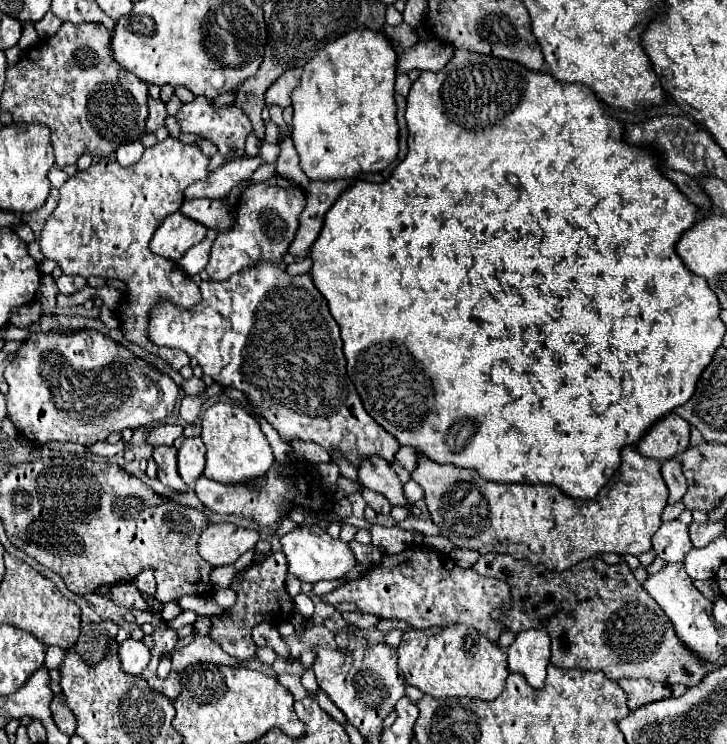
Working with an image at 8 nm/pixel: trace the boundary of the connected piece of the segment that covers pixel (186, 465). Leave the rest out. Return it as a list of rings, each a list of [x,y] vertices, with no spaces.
[[[185,438],[179,452],[177,452],[177,466],[179,476],[187,482],[191,488],[195,480],[203,474],[205,468],[205,446],[201,438]]]

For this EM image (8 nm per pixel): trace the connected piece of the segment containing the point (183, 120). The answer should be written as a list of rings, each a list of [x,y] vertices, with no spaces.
[[[195,98],[193,102],[181,106],[181,110],[179,110],[179,114],[177,114],[177,120],[179,120],[183,132],[193,132],[193,134],[197,134],[197,136],[201,136],[201,138],[213,142],[221,154],[231,154],[231,150],[235,148],[241,158],[245,156],[243,144],[245,144],[247,134],[249,134],[253,128],[251,128],[251,124],[249,124],[249,118],[247,118],[237,106],[229,104],[229,106],[221,108],[221,110],[215,110],[211,100]]]

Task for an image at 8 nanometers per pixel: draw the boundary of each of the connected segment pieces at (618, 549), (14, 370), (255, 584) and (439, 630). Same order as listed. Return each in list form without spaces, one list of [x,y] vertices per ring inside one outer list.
[[[635,446],[623,448],[619,478],[611,478],[609,484],[593,500],[573,500],[565,496],[559,488],[549,484],[525,486],[489,482],[483,480],[475,470],[457,468],[453,464],[437,464],[427,458],[421,458],[417,462],[417,470],[411,474],[411,478],[423,488],[433,522],[441,528],[441,534],[447,536],[457,548],[469,548],[481,554],[507,554],[515,560],[543,564],[549,570],[557,572],[563,572],[581,560],[595,558],[607,552],[631,556],[649,552],[651,536],[661,526],[661,512],[667,506],[667,486],[661,476],[659,460],[641,456]]]
[[[69,330],[65,336],[53,332],[31,334],[31,338],[7,364],[5,382],[9,384],[9,392],[5,394],[7,418],[15,424],[23,438],[39,446],[49,442],[77,442],[91,446],[105,440],[113,432],[147,426],[153,420],[163,422],[173,412],[175,400],[179,396],[179,386],[169,376],[139,360],[127,348],[97,330]]]
[[[283,552],[269,554],[263,562],[253,564],[245,574],[235,576],[231,588],[237,592],[237,602],[235,602],[233,608],[229,608],[229,612],[225,616],[211,618],[213,628],[209,632],[213,636],[213,640],[219,642],[219,646],[229,656],[237,658],[239,662],[255,658],[257,646],[251,638],[251,628],[255,624],[261,624],[261,622],[269,622],[269,624],[277,626],[277,624],[291,618],[293,598],[285,590],[285,580],[287,580],[287,560],[285,560]]]
[[[465,624],[437,626],[427,630],[411,628],[403,634],[397,654],[405,682],[425,694],[435,696],[437,700],[467,696],[489,702],[503,692],[505,680],[509,676],[505,652],[481,632]]]

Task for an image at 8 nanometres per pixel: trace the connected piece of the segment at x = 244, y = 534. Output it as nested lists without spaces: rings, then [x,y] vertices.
[[[211,524],[201,532],[197,542],[199,556],[211,566],[225,566],[235,562],[241,554],[255,548],[259,534],[255,530],[239,528],[235,524]]]

